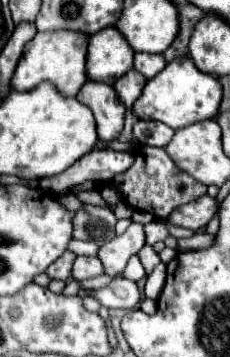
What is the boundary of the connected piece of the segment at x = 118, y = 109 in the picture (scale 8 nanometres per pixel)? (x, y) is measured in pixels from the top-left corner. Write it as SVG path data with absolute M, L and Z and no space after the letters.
M86 81L84 87L78 91L76 99L92 109L96 117L100 141L112 141L120 135L124 127L126 107L120 101L112 85L98 83L98 81Z

